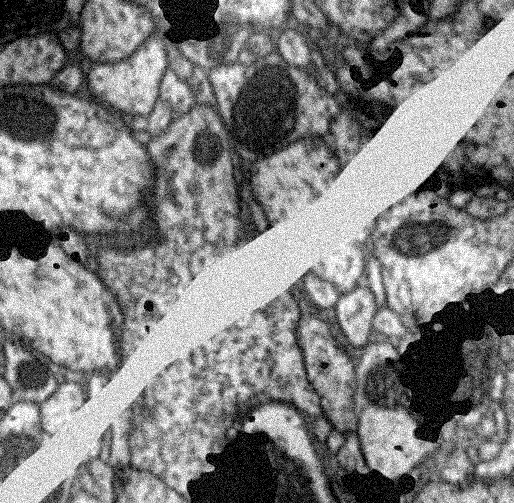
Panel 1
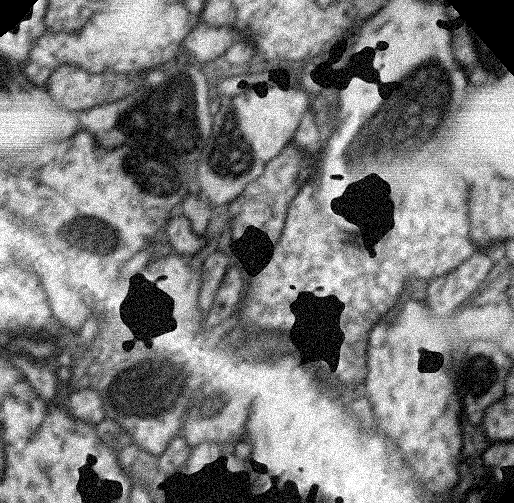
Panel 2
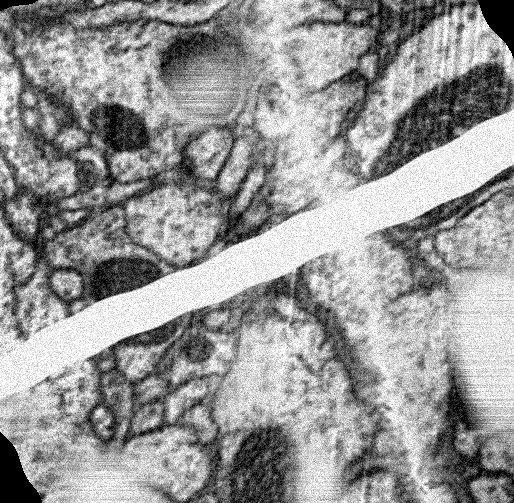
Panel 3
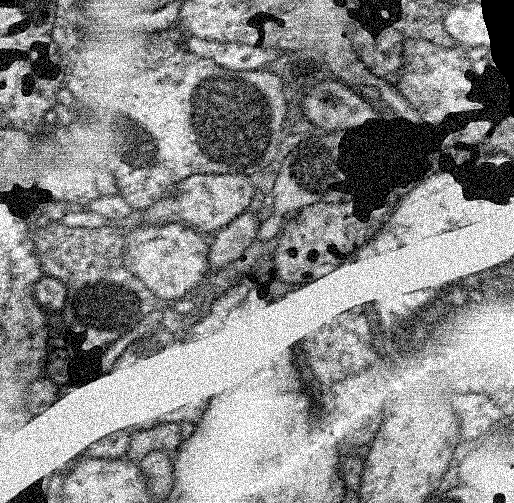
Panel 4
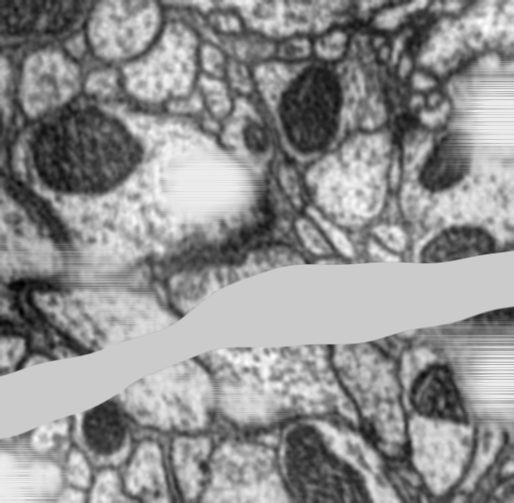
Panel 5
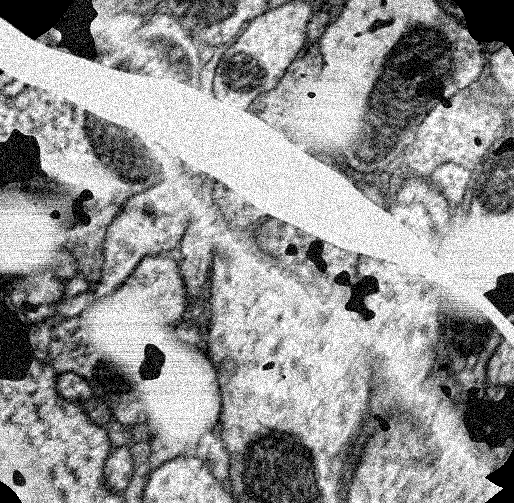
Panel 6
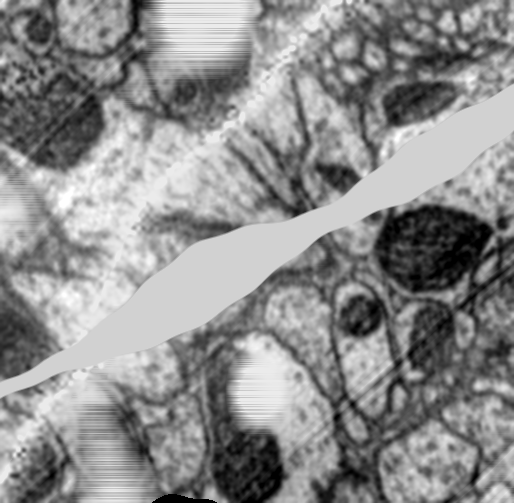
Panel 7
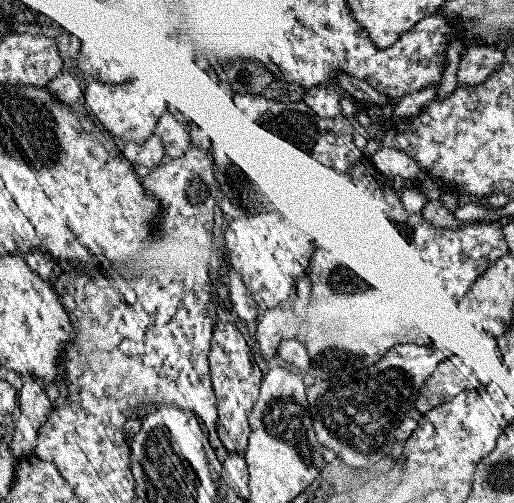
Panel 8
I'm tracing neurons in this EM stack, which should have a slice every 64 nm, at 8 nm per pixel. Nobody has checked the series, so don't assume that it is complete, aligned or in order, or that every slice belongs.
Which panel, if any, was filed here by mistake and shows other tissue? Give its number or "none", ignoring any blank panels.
none

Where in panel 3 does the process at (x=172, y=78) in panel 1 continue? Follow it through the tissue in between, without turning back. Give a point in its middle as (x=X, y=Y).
(x=183, y=396)

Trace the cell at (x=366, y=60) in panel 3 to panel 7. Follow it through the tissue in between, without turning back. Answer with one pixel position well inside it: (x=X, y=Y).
(x=358, y=431)

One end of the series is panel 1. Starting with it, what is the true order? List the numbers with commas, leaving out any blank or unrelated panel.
1, 8, 2, 5, 3, 4, 6, 7

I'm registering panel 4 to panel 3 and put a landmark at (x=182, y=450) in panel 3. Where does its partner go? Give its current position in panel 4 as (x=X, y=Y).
(x=133, y=488)

